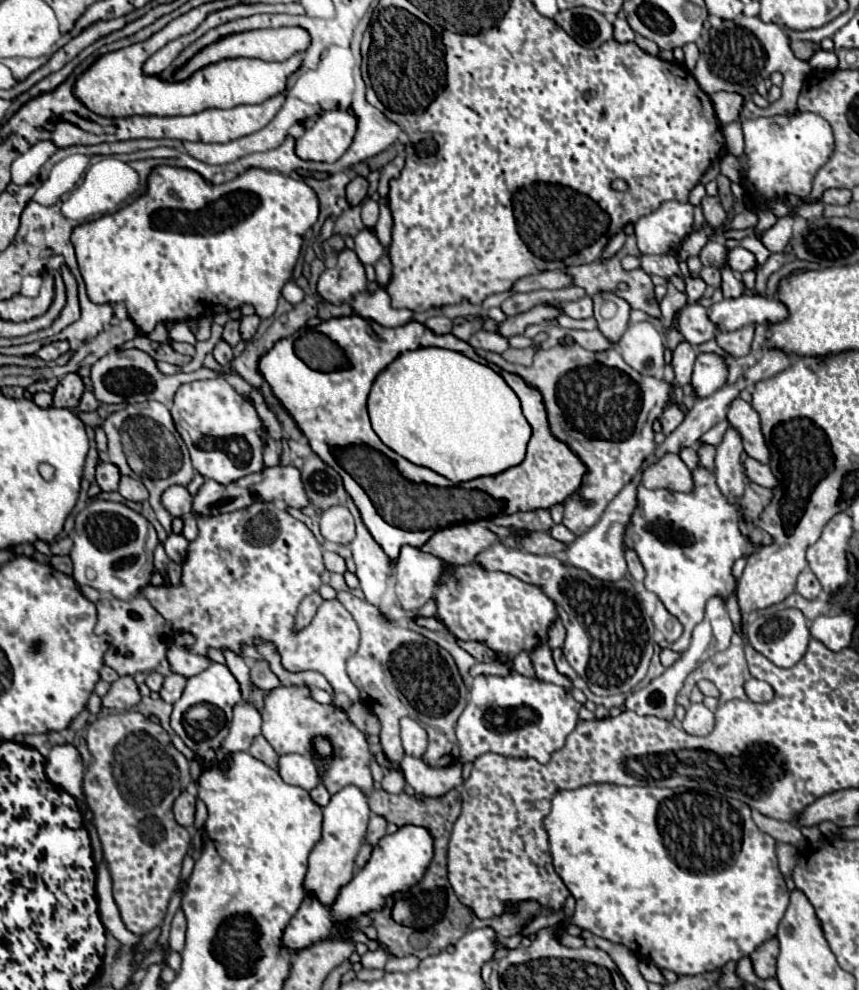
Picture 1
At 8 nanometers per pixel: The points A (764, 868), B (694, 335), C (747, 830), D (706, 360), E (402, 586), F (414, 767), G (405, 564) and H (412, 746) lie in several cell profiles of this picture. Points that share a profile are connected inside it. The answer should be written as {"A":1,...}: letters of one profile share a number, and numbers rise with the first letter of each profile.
{"A":1,"B":2,"C":1,"D":3,"E":4,"F":5,"G":4,"H":6}

